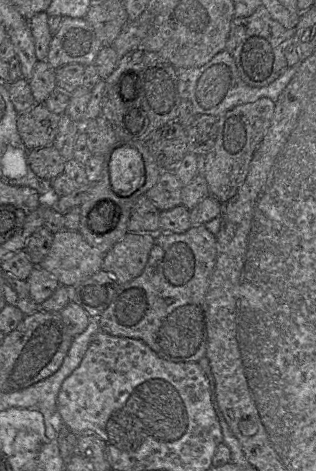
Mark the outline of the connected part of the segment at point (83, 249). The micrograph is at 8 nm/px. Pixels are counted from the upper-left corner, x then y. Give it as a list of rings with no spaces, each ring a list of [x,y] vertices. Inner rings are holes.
[[[78,231],[53,234],[52,246],[36,267],[53,276],[60,285],[74,287],[103,269],[104,254],[91,246]]]

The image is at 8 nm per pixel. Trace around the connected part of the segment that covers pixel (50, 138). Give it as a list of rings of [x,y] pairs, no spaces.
[[[36,104],[19,113],[17,131],[28,150],[53,146],[59,120],[59,114],[51,112],[44,104]]]

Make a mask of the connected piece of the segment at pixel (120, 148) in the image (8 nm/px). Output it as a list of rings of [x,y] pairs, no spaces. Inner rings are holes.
[[[117,145],[110,151],[109,176],[113,191],[122,197],[131,196],[142,186],[144,162],[131,145]]]

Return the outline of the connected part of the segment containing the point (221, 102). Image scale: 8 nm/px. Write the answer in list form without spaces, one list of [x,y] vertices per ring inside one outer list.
[[[226,49],[216,54],[207,64],[201,67],[176,69],[179,80],[187,84],[189,100],[192,103],[195,114],[220,117],[236,106],[255,102],[260,98],[269,98],[275,102],[293,78],[297,66],[288,67],[279,78],[265,87],[247,85],[240,77],[233,57]]]

